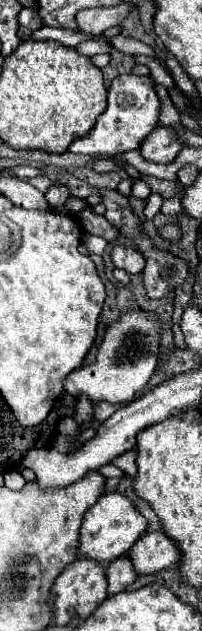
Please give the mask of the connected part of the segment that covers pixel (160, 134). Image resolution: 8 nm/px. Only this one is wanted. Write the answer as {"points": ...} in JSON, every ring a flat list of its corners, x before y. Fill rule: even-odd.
{"points":[[157,126,149,138,141,144,141,154,143,158,157,162,157,164,167,164,171,162,181,150,183,150,183,140,177,134,177,128,165,128]]}

